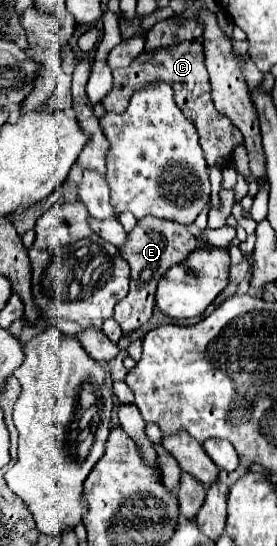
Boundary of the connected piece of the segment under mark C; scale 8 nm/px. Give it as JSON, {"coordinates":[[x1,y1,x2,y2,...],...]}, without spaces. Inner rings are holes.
{"coordinates":[[182,41,174,47,158,49,152,55,142,53,142,55,138,55,138,59,130,67,116,69,116,71,112,71,112,75,114,75,114,87,102,99,102,103,108,111,114,111,114,113,122,113,128,107,130,97,136,91,142,91,144,87,148,87,150,83,154,83,154,81,168,83,174,89,176,105,186,115,186,119,194,123,194,127,198,131,200,147,204,151,204,159,206,159,208,167,220,167,222,169,226,165,230,165,234,149,244,143,240,129,234,127,228,117,218,113,214,103,212,103,210,79,208,79,208,71,206,71,206,65,204,65,204,47,202,47,202,43]]}

